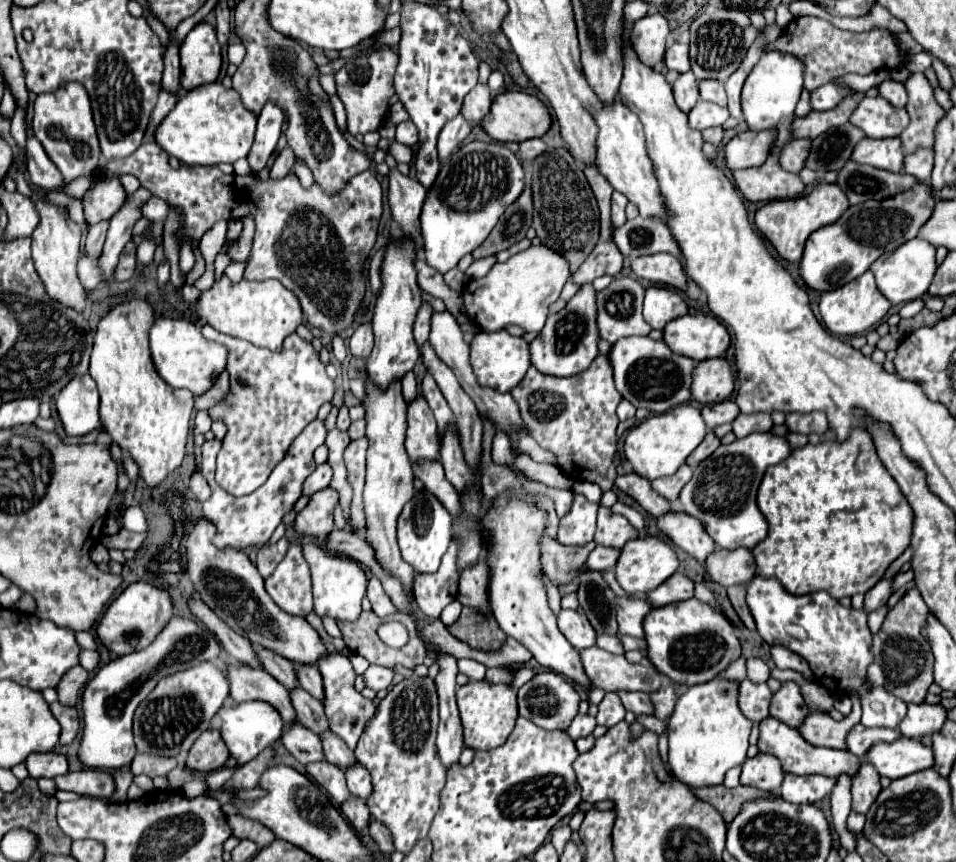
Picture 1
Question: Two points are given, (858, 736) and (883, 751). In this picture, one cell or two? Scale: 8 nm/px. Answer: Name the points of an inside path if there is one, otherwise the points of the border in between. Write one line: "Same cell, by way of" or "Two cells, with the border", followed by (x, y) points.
Two cells, with the border (860, 760), (863, 758), (863, 755), (866, 754), (866, 752), (875, 743), (895, 742), (896, 740), (898, 740), (899, 737), (901, 737)

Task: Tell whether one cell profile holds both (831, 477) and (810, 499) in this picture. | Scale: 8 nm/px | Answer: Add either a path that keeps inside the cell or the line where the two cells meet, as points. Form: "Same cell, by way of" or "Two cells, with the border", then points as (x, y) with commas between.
Same cell, by way of (812, 497)

